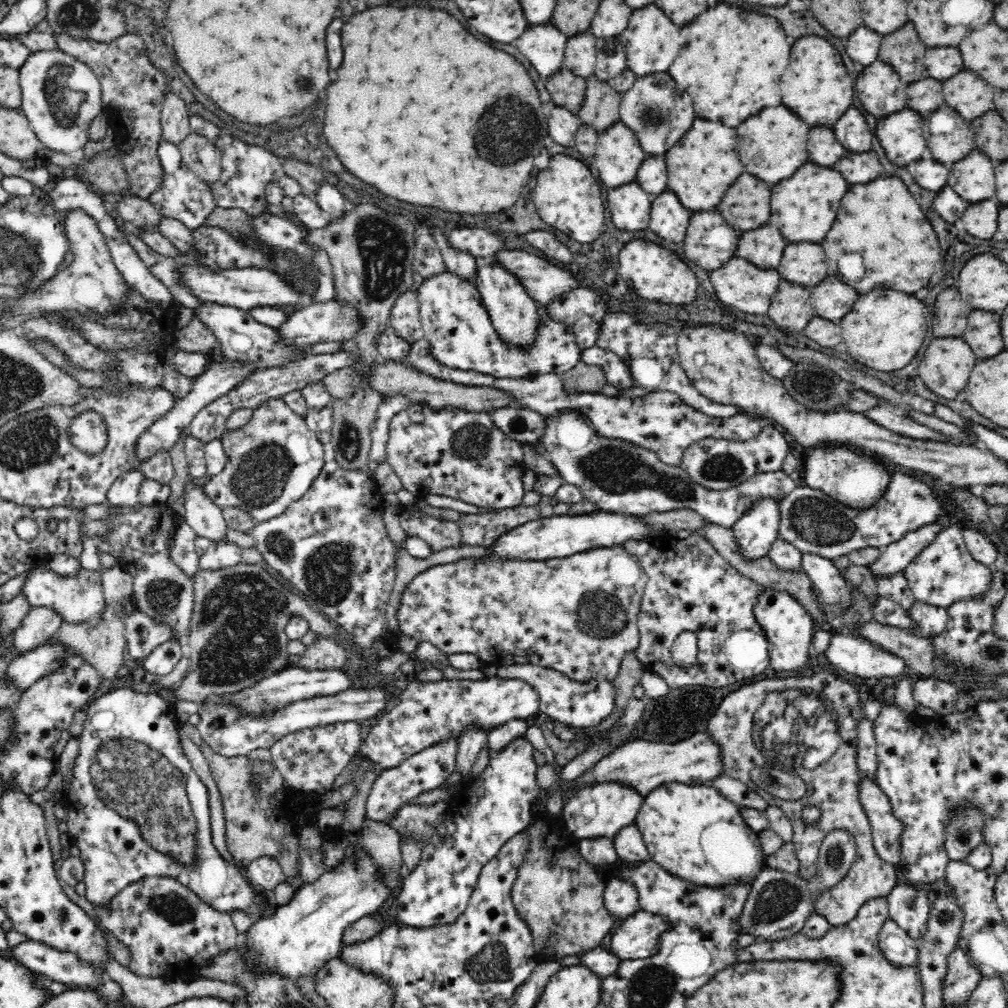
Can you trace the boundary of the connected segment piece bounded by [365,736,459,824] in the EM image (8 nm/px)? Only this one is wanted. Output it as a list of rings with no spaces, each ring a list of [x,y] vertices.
[[[458,736],[442,738],[434,746],[424,748],[410,758],[406,758],[402,764],[394,768],[386,769],[373,783],[373,787],[365,804],[366,819],[372,819],[389,824],[389,820],[395,812],[404,805],[414,803],[413,800],[426,790],[438,788],[446,783],[446,780],[457,766]]]

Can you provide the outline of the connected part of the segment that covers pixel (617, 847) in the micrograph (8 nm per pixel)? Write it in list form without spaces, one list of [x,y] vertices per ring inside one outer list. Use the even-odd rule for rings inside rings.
[[[635,822],[624,826],[612,836],[614,852],[618,860],[627,862],[646,862],[651,860],[643,834]]]

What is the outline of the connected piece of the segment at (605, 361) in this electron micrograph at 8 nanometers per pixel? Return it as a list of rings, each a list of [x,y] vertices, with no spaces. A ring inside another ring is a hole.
[[[597,344],[581,352],[581,360],[586,364],[598,365],[604,371],[606,380],[619,390],[634,388],[630,369],[616,353],[600,348]]]

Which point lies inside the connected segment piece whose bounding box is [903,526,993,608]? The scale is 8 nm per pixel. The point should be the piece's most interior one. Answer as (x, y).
(945, 571)

